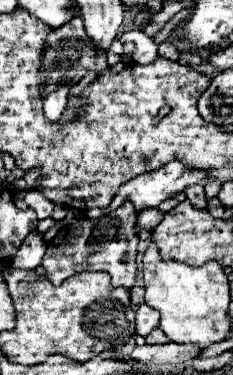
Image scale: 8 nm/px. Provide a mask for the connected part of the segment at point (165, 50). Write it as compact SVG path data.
M162 42L162 44L158 46L158 56L170 58L170 60L178 60L178 58L180 58L180 52L178 52L178 48L176 48L172 42Z

